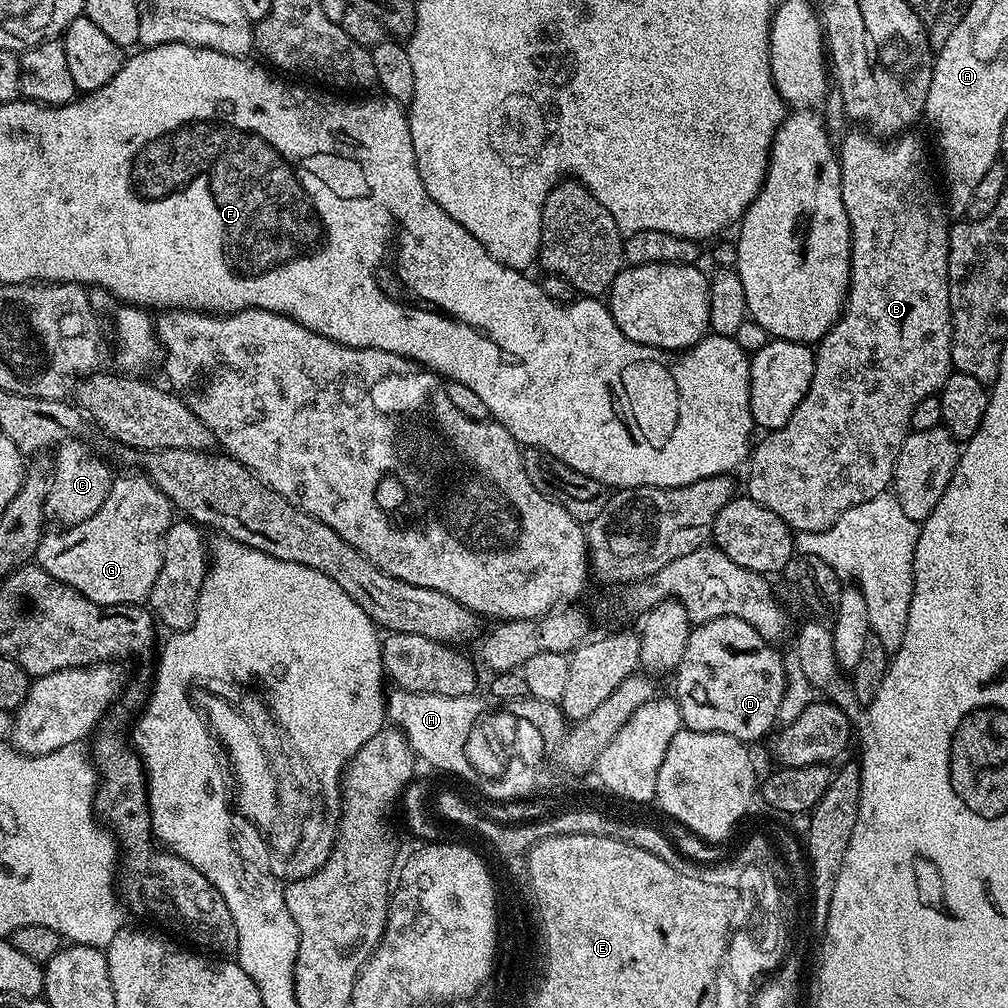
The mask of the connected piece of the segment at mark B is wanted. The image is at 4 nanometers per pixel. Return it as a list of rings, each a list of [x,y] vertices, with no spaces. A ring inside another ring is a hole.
[[[867,131],[850,132],[838,144],[842,206],[846,206],[852,227],[848,299],[840,319],[818,342],[814,378],[802,402],[786,426],[761,435],[764,437],[759,437],[750,452],[752,469],[746,495],[766,510],[774,510],[796,532],[826,530],[850,506],[889,491],[896,459],[912,431],[914,406],[922,398],[937,395],[953,371],[948,293],[950,220],[941,193],[936,193],[924,165],[924,144],[913,134],[877,138]]]

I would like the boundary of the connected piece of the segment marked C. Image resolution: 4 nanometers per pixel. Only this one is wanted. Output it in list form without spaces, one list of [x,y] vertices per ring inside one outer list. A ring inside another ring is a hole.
[[[73,438],[59,445],[54,452],[54,478],[50,486],[50,494],[46,498],[46,512],[57,520],[60,526],[75,526],[86,522],[106,502],[112,489],[114,471],[84,441],[84,438]]]

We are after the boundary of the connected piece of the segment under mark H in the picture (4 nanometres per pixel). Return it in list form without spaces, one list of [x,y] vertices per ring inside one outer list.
[[[392,690],[386,696],[386,716],[395,727],[403,732],[413,752],[421,761],[433,764],[453,777],[459,777],[459,770],[465,769],[463,756],[464,737],[475,728],[480,715],[479,695],[443,696],[425,692]]]

